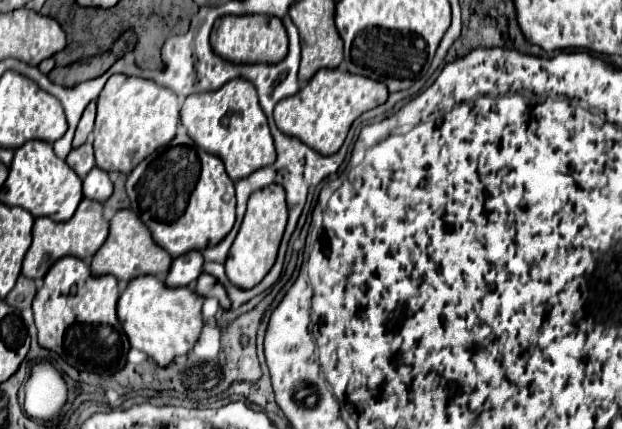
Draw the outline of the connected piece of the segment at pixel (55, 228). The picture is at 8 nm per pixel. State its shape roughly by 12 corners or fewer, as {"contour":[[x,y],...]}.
{"contour":[[102,203],[34,221],[22,275],[42,279],[60,257],[90,263],[108,237]]}

